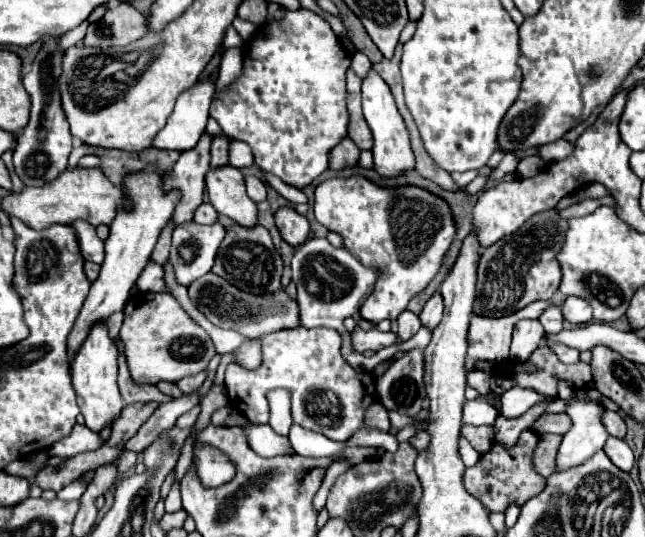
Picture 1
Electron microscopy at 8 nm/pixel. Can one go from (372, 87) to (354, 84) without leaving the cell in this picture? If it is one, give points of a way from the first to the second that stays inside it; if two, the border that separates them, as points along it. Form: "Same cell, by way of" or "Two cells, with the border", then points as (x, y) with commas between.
Two cells, with the border (363, 80), (361, 104), (366, 123), (370, 126), (370, 131), (373, 135), (373, 148), (371, 150)

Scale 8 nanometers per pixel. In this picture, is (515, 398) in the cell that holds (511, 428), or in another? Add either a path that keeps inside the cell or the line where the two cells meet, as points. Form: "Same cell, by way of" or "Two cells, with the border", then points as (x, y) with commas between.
Two cells, with the border (499, 414), (507, 418), (516, 418), (520, 417), (520, 415), (524, 415), (524, 413), (526, 413), (528, 409), (531, 409), (536, 405), (549, 402)

